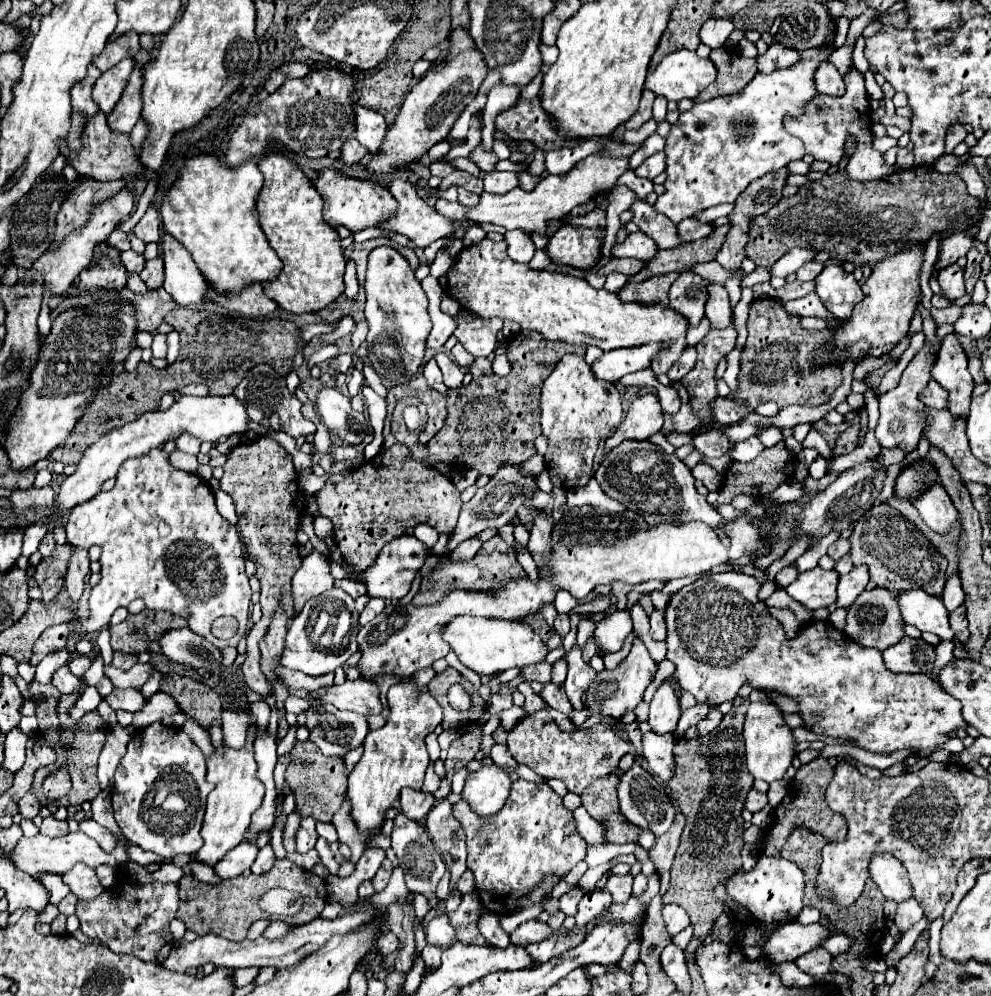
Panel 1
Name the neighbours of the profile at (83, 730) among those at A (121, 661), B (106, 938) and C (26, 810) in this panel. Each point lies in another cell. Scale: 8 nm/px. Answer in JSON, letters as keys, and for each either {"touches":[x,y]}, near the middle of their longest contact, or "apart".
{"A":"apart","B":"apart","C":{"touches":[36,797]}}

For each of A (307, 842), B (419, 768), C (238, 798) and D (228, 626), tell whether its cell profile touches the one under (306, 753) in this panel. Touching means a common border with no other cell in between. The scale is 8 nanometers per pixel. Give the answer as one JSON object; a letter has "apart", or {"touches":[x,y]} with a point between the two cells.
{"A":{"touches":[312,817]},"B":{"touches":[346,784]},"C":"apart","D":"apart"}

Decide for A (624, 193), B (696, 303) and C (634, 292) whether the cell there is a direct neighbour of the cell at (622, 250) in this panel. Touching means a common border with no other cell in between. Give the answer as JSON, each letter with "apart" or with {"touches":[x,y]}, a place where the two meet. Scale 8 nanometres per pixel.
{"A":{"touches":[612,248]},"B":"apart","C":"apart"}

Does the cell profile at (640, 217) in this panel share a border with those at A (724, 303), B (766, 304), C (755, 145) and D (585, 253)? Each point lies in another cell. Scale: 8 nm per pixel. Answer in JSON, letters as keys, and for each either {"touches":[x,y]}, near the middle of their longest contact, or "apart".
{"A":"apart","B":"apart","C":{"touches":[664,215]},"D":"apart"}

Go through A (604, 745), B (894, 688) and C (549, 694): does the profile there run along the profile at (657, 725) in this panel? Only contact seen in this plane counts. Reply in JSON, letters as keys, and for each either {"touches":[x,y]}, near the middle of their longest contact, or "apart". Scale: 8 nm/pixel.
{"A":"apart","B":{"touches":[677,682]},"C":"apart"}

